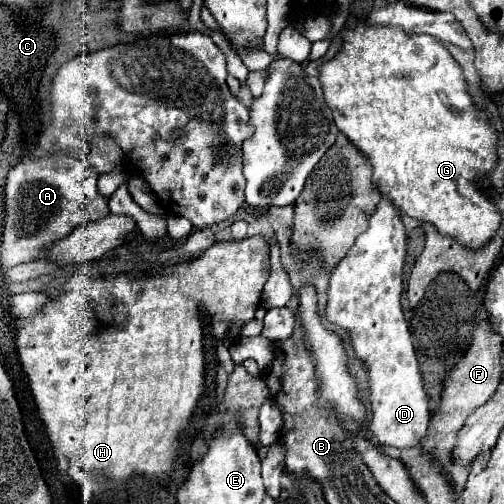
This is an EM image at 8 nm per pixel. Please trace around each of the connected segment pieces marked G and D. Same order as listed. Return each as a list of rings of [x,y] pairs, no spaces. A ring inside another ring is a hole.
[[[359,22],[357,28],[351,28],[351,30],[343,32],[343,48],[331,62],[325,62],[319,68],[319,82],[323,86],[325,102],[333,112],[333,120],[335,120],[337,128],[369,158],[369,162],[373,166],[373,180],[379,186],[381,194],[387,194],[403,214],[407,214],[411,218],[417,218],[417,220],[431,222],[443,236],[455,238],[461,246],[465,246],[471,252],[481,252],[483,248],[487,248],[491,244],[491,240],[495,238],[495,234],[501,226],[501,212],[489,198],[485,198],[481,192],[475,192],[473,182],[479,182],[481,178],[495,172],[497,162],[499,162],[497,160],[497,150],[495,150],[495,146],[499,142],[499,134],[497,134],[489,114],[483,108],[477,108],[473,96],[469,94],[467,82],[463,78],[463,68],[453,60],[453,56],[445,50],[445,46],[435,42],[433,36],[407,36],[399,28],[387,28],[387,26],[373,28],[373,26],[367,26],[365,22]]]
[[[387,196],[377,204],[375,214],[369,218],[369,226],[363,234],[357,236],[353,248],[337,264],[329,280],[329,300],[327,300],[327,320],[343,326],[351,332],[351,342],[355,354],[369,368],[369,392],[371,392],[371,410],[373,418],[369,422],[369,432],[379,444],[395,448],[423,448],[423,438],[427,436],[431,414],[429,414],[429,394],[423,386],[423,376],[415,358],[415,349],[409,324],[401,310],[401,292],[403,292],[403,264],[407,254],[407,230],[401,222],[401,212],[395,210]]]

